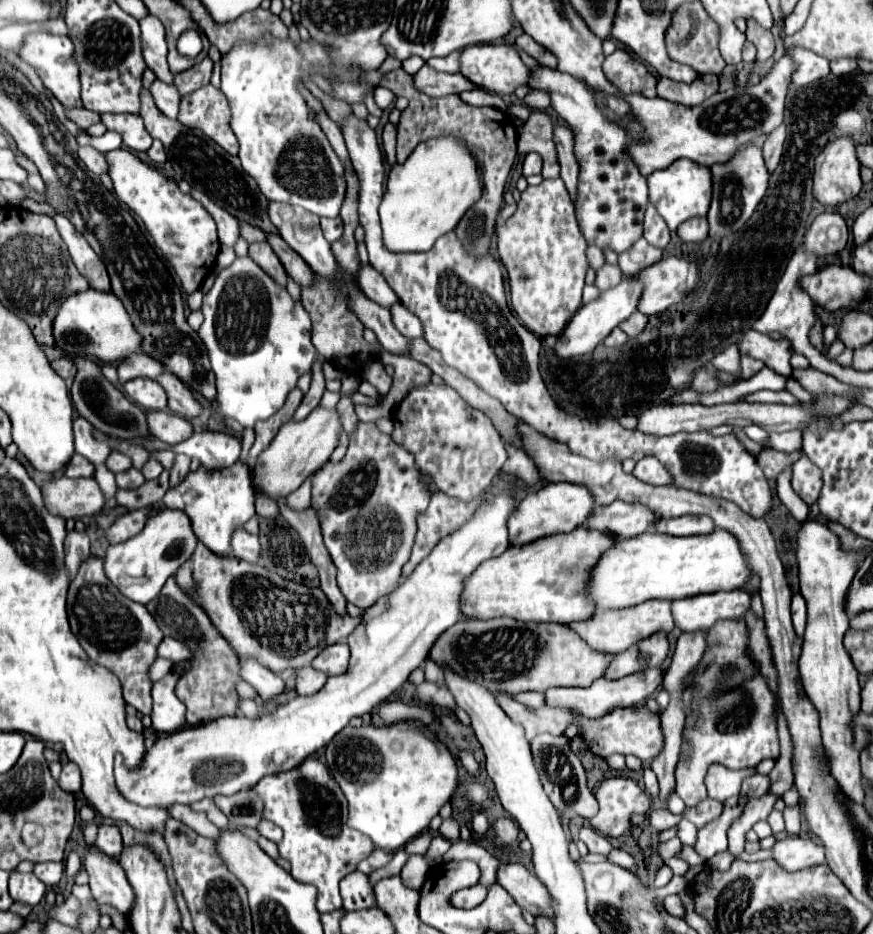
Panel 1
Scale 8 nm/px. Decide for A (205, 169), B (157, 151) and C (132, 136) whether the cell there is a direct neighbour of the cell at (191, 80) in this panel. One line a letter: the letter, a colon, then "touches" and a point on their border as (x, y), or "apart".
A: apart
B: apart
C: apart

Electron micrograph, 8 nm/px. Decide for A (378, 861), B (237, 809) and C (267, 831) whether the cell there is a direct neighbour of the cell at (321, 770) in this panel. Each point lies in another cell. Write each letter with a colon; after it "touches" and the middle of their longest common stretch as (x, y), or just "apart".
A: touches (365, 858)
B: touches (262, 800)
C: touches (278, 826)

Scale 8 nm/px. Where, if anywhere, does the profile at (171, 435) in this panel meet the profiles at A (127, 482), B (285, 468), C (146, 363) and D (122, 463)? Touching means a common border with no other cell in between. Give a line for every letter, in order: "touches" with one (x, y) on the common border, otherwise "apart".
A: apart
B: apart
C: apart
D: apart

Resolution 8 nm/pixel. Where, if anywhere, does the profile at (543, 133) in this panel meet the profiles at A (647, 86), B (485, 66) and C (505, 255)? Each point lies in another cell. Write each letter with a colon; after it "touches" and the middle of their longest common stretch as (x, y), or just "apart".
A: apart
B: apart
C: touches (551, 178)

